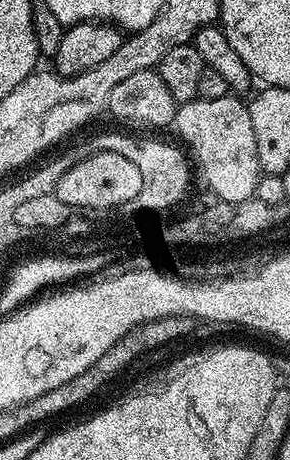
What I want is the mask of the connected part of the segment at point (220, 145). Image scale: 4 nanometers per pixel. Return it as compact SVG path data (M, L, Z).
M228 95L221 99L199 97L194 101L182 102L176 108L173 129L183 136L182 144L189 150L197 169L199 164L208 187L219 196L217 198L220 202L249 201L256 196L255 188L259 185L259 177L261 178L257 159L257 139L253 139L253 119L249 119L247 106L238 96Z

